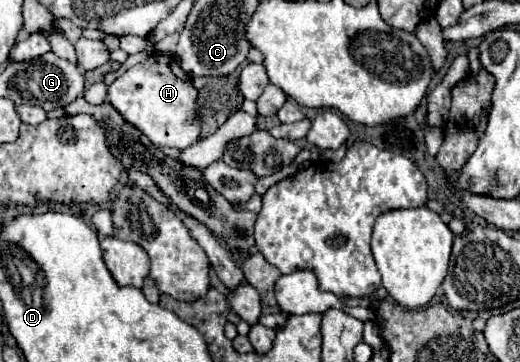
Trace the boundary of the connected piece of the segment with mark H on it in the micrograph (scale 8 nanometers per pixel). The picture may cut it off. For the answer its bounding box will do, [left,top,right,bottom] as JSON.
[108,53,200,151]

